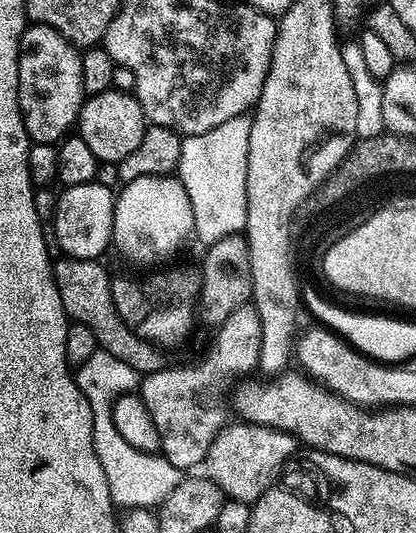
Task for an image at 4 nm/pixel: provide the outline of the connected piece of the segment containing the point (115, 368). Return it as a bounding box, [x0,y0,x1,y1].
[73,349,181,511]

